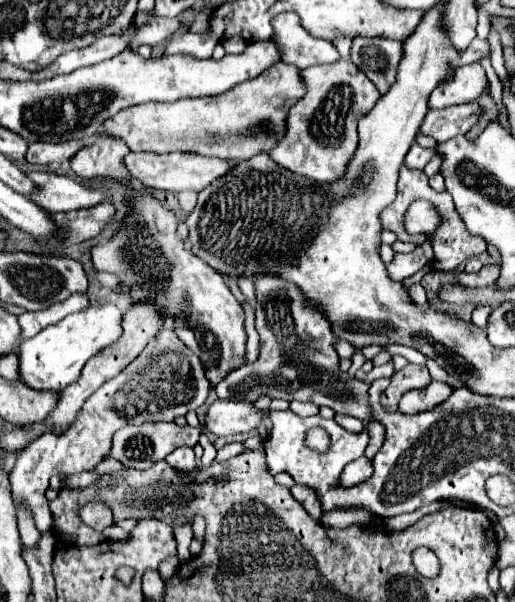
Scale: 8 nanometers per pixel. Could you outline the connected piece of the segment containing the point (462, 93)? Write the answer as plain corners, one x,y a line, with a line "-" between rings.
480,62
460,66
452,80
442,82
434,88
428,106
430,108
446,108
454,104
464,104
480,98
490,88
488,76

